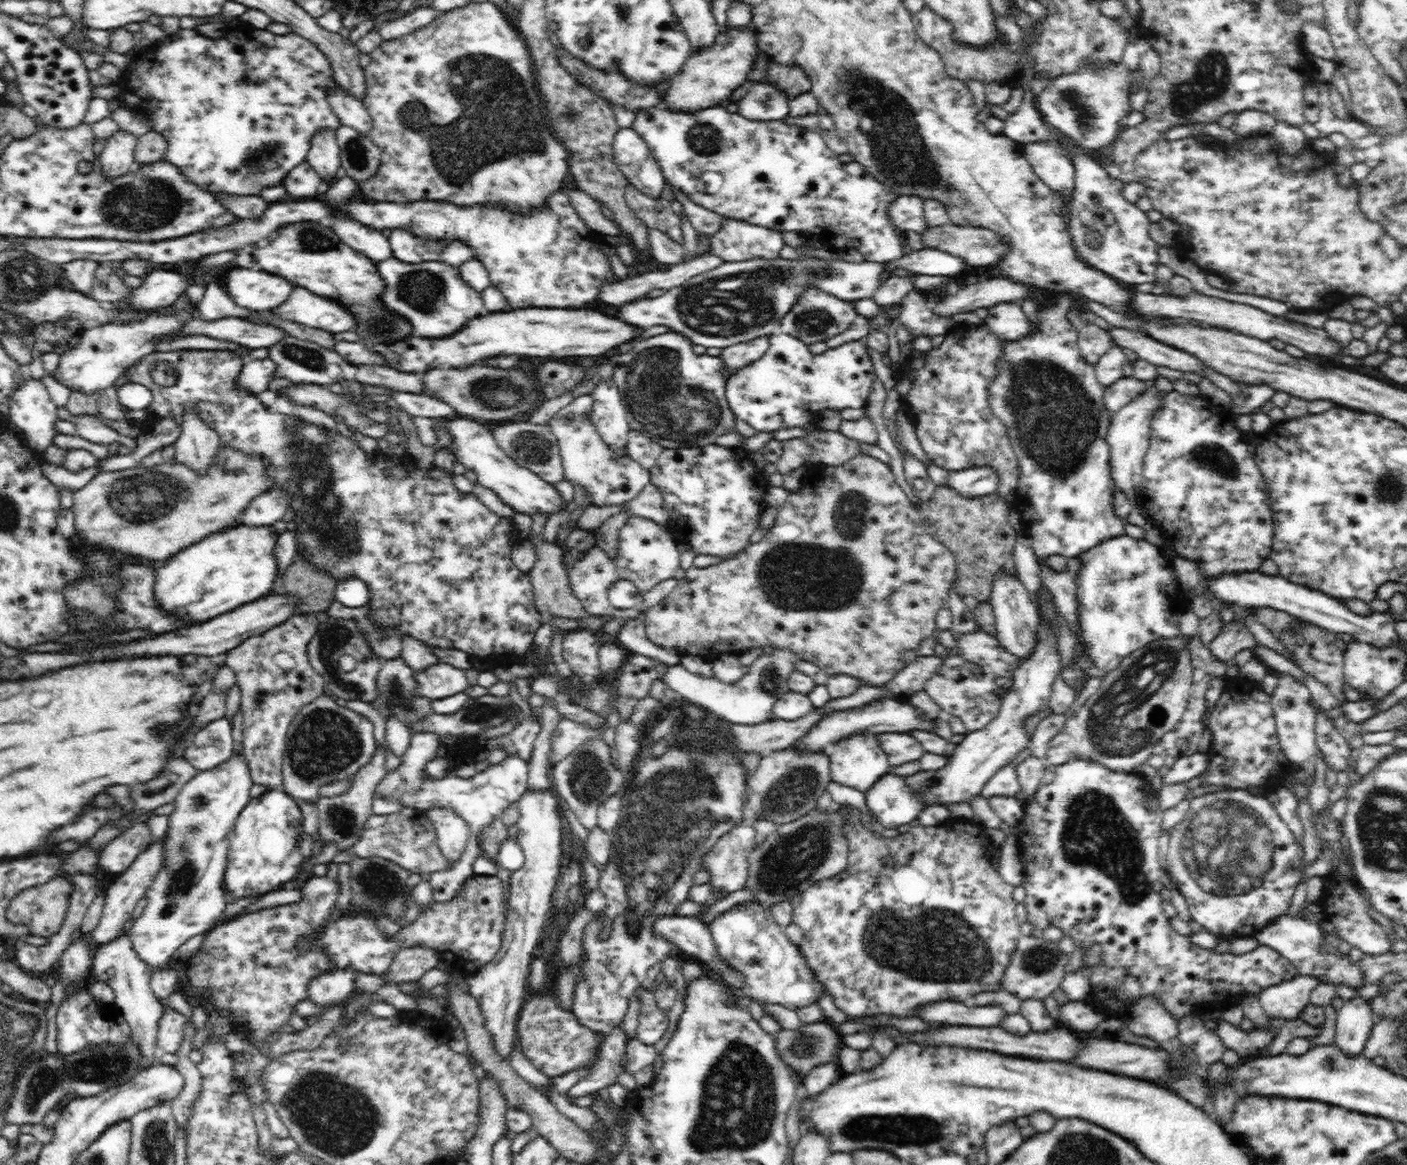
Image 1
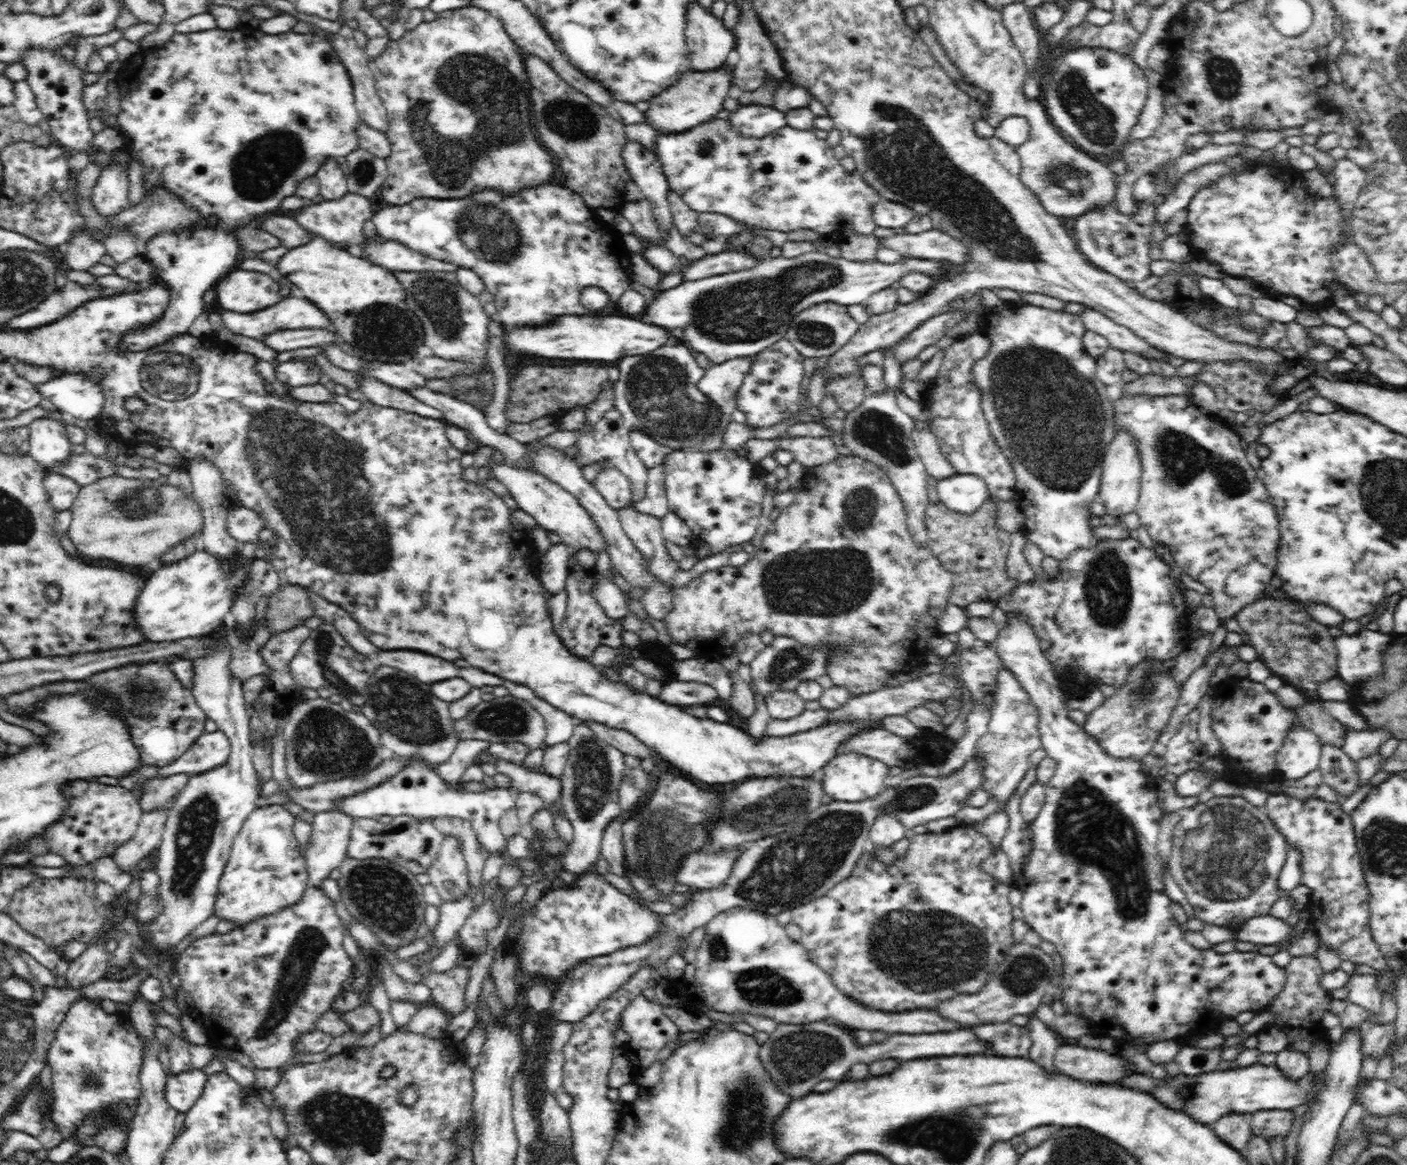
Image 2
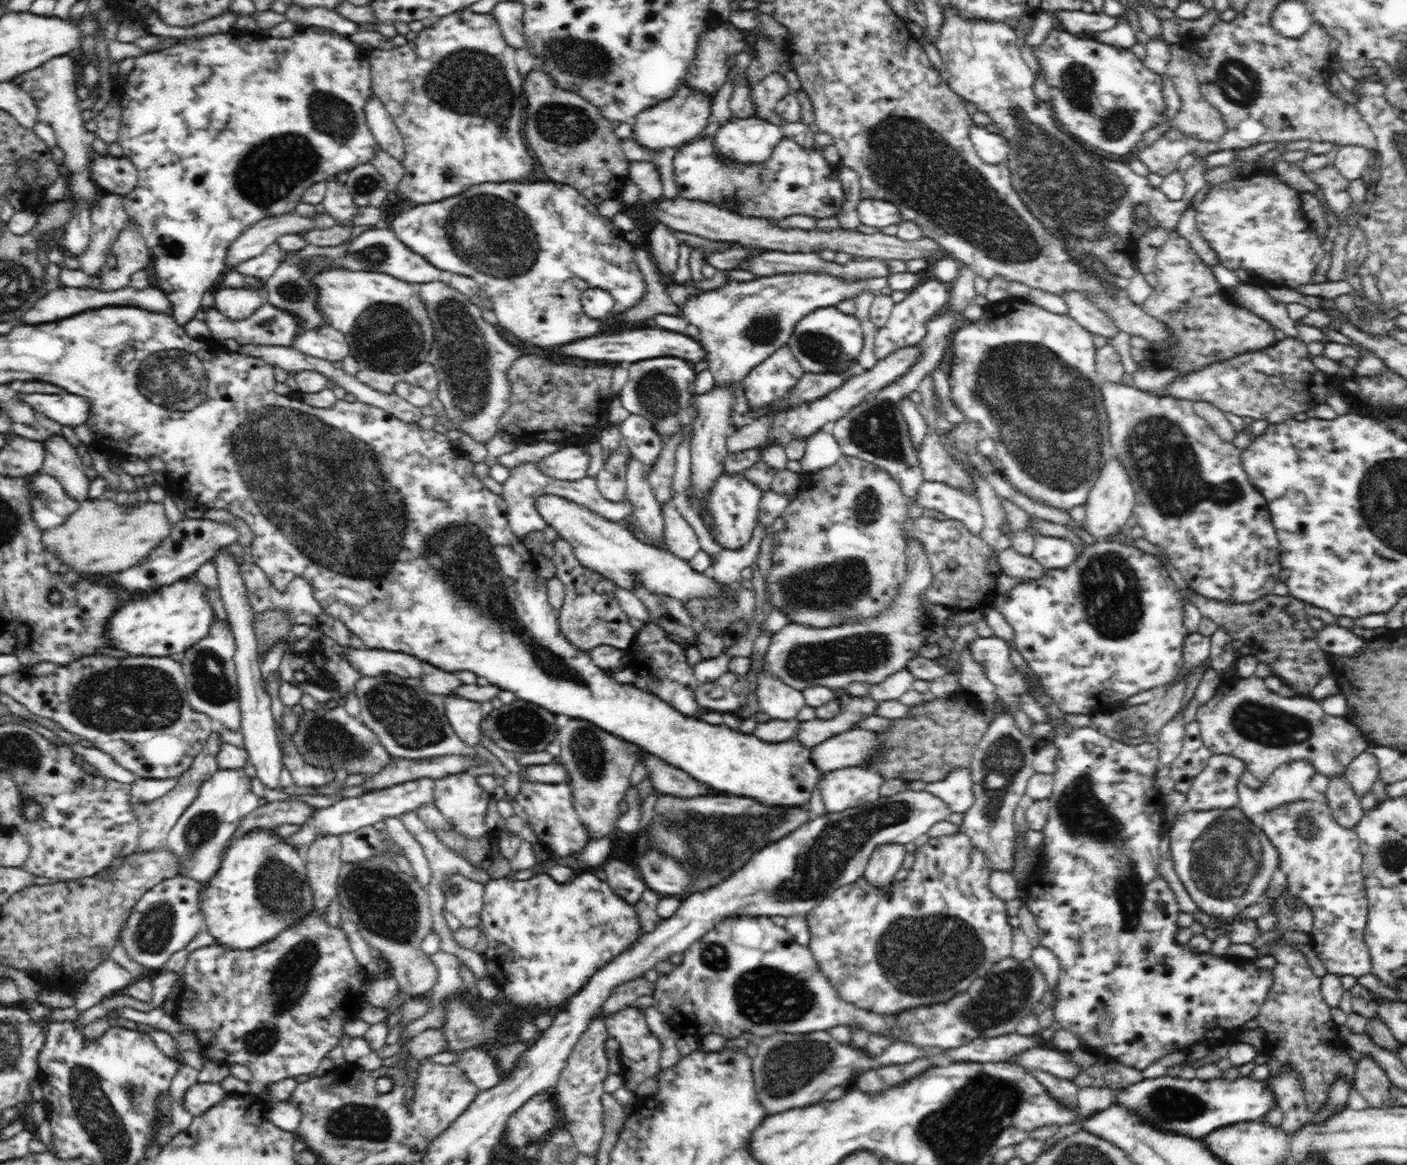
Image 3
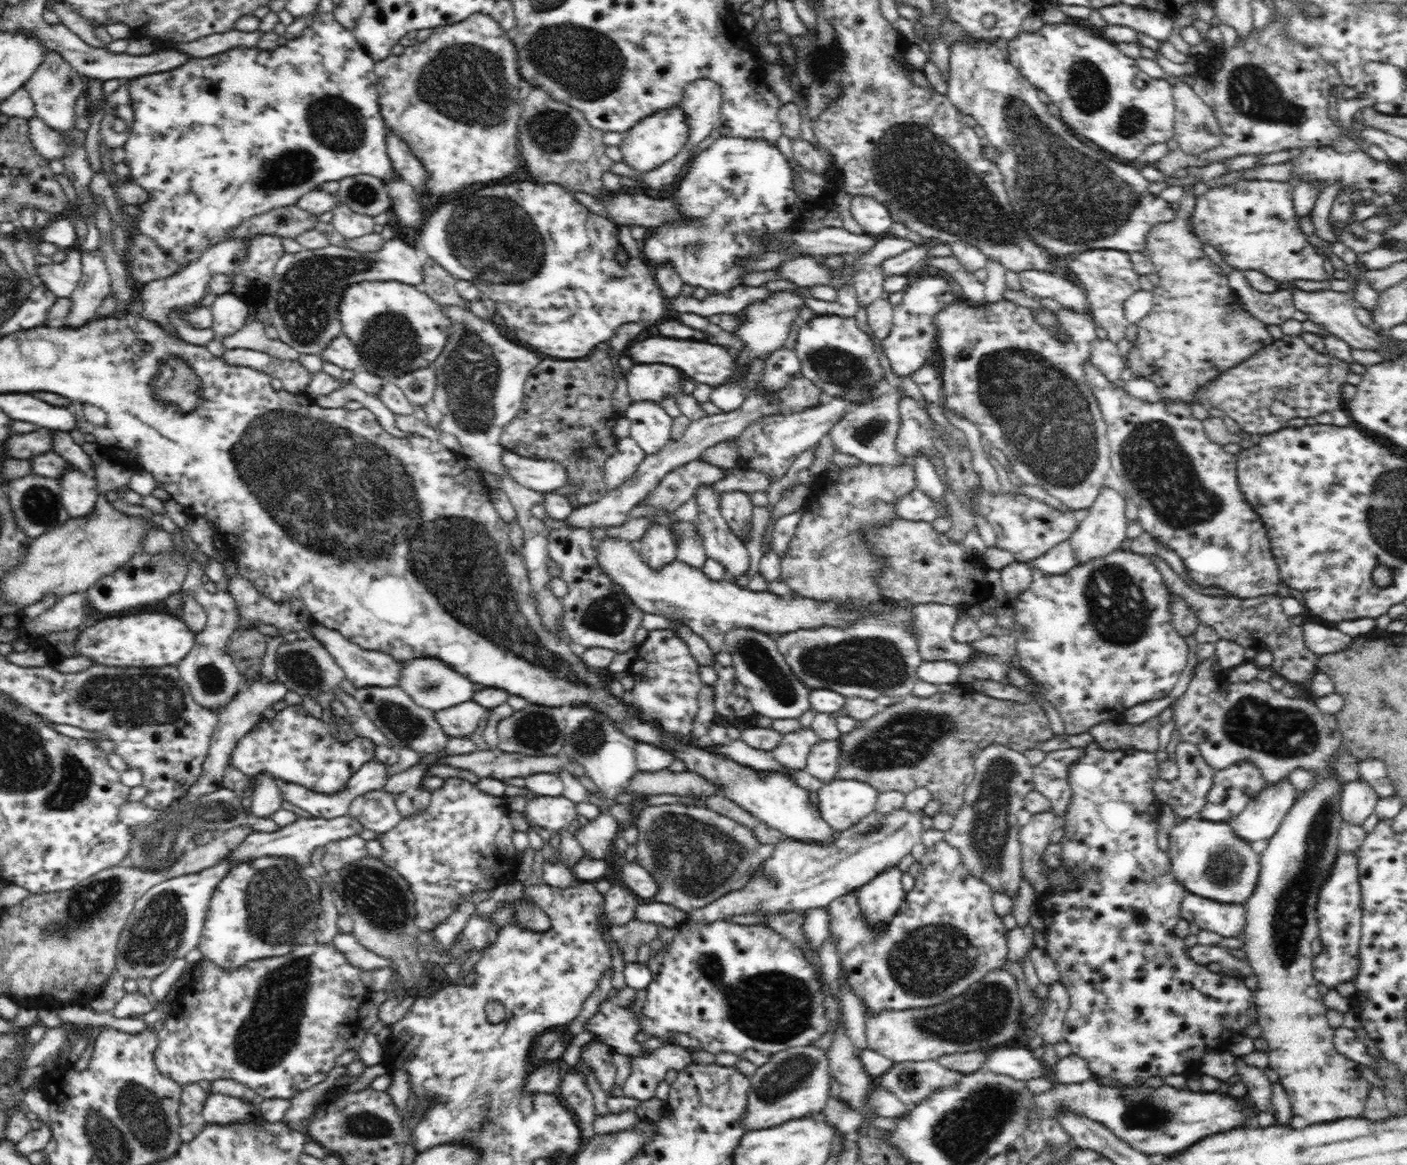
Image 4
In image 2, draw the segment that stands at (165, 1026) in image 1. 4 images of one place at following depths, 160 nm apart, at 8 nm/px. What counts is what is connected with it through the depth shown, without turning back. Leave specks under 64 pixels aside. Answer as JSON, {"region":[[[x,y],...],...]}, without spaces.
{"region":[[[158,1025],[155,1029],[155,1037],[160,1044],[166,1045],[168,1049],[170,1072],[172,1075],[191,1070],[190,1052],[188,1051],[188,1041],[184,1041],[180,1035],[175,1035],[167,1027]]]}

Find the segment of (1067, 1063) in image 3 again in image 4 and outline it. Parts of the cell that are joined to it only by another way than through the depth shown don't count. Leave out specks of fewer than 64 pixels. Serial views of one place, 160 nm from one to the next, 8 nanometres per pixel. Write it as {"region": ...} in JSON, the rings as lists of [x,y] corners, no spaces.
{"region":[[[1002,1048],[988,1054],[986,1062],[982,1064],[984,1070],[994,1074],[1006,1074],[1016,1080],[1032,1080],[1032,1078],[1052,1077],[1041,1059],[1036,1059],[1027,1048]]]}

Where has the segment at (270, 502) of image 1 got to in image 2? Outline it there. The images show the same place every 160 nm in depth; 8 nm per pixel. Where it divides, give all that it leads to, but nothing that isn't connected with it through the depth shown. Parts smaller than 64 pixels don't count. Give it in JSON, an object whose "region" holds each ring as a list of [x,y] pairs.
{"region":[[[236,507],[228,511],[226,526],[230,536],[239,543],[253,542],[263,529],[263,518],[255,510]]]}

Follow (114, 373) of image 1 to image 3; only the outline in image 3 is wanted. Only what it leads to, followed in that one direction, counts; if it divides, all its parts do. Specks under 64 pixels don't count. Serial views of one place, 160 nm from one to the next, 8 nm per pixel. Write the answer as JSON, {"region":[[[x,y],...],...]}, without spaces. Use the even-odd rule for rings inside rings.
{"region":[[[245,27],[228,33],[206,35],[200,40],[185,40],[173,47],[146,53],[134,59],[134,70],[126,76],[121,87],[122,106],[121,126],[117,143],[123,148],[125,156],[138,170],[138,183],[134,191],[124,197],[124,211],[137,226],[151,253],[151,274],[157,274],[156,283],[164,292],[173,307],[173,320],[180,326],[195,319],[200,310],[202,296],[223,274],[228,272],[225,265],[228,250],[234,240],[252,226],[269,217],[294,212],[301,202],[303,192],[321,181],[330,180],[336,174],[349,172],[360,164],[368,164],[379,148],[368,123],[364,106],[372,96],[370,61],[363,47],[356,45],[344,35],[329,29],[309,27],[290,38],[252,35]],[[63,391],[62,394],[20,393],[19,400],[29,404],[37,414],[46,416],[62,426],[76,428],[89,419],[90,403],[87,398]]]}

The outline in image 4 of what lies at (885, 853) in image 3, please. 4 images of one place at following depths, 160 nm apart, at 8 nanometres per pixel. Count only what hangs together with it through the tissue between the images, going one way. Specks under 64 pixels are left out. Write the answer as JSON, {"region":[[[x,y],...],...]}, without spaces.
{"region":[[[898,865],[892,866],[856,890],[860,910],[871,928],[886,926],[904,902],[907,893],[900,878]]]}

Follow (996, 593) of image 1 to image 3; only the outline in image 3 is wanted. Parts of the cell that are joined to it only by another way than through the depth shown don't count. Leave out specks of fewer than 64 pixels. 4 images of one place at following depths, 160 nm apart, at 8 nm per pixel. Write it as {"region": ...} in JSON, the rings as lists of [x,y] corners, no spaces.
{"region":[[[1038,677],[1034,688],[1028,694],[1049,713],[1051,721],[1048,724],[1053,725],[1056,730],[1056,737],[1051,742],[1058,747],[1058,754],[1054,758],[1056,772],[1053,774],[1053,792],[1049,799],[1051,808],[1048,818],[1046,818],[1046,824],[1041,830],[1041,834],[1044,835],[1041,847],[1043,855],[1040,855],[1037,864],[1032,868],[1032,875],[1027,880],[1027,898],[1024,900],[1024,904],[1036,917],[1041,946],[1052,950],[1059,960],[1058,1000],[1053,1005],[1056,1022],[1060,1024],[1060,1028],[1076,1035],[1079,1046],[1087,1047],[1100,1056],[1104,1054],[1104,1058],[1107,1057],[1109,1060],[1140,1071],[1148,1068],[1166,1054],[1172,1054],[1172,1052],[1186,1054],[1190,1047],[1198,1042],[1207,1044],[1222,1042],[1222,1038],[1228,1030],[1241,1029],[1245,1022],[1254,1020],[1258,1016],[1261,1006],[1270,992],[1273,981],[1272,971],[1256,969],[1252,960],[1244,959],[1234,963],[1227,956],[1214,956],[1211,952],[1198,954],[1192,950],[1189,943],[1181,944],[1176,940],[1175,937],[1179,934],[1176,920],[1181,910],[1174,892],[1158,871],[1158,864],[1162,864],[1162,852],[1158,851],[1158,844],[1162,844],[1163,817],[1168,815],[1166,814],[1167,805],[1163,800],[1164,796],[1156,784],[1156,778],[1162,771],[1157,744],[1144,742],[1139,745],[1126,745],[1108,738],[1108,736],[1102,736],[1094,727],[1088,729],[1070,727],[1065,721],[1066,714],[1056,707],[1056,703],[1050,701],[1050,697],[1044,693]]]}

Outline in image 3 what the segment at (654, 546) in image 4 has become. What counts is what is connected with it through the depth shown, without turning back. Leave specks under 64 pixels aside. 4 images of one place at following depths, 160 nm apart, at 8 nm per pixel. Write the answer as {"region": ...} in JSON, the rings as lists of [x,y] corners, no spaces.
{"region":[[[631,456],[626,472],[626,500],[632,503],[632,515],[639,526],[638,530],[648,538],[648,544],[658,547],[662,540],[669,539],[669,534],[662,516],[661,504],[656,501],[646,479],[648,470],[649,465],[644,465]]]}

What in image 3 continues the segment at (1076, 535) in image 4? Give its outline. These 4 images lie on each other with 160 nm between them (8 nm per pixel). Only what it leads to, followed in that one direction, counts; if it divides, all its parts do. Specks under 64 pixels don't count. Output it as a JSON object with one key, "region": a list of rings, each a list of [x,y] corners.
{"region":[[[1112,456],[1110,461],[1103,464],[1094,486],[1090,489],[1085,504],[1085,519],[1081,526],[1097,541],[1106,541],[1108,536],[1112,536],[1126,526],[1128,518],[1133,514],[1133,509],[1136,508],[1135,495],[1126,469],[1116,459],[1116,456]]]}

